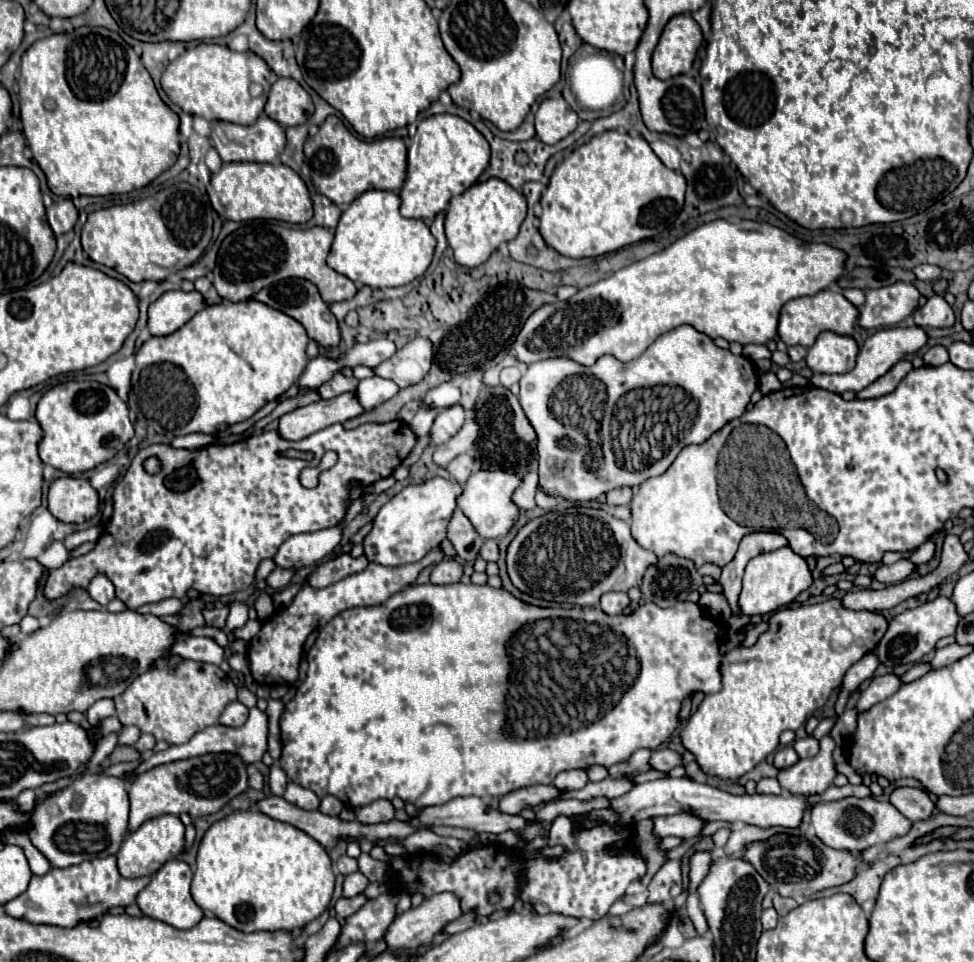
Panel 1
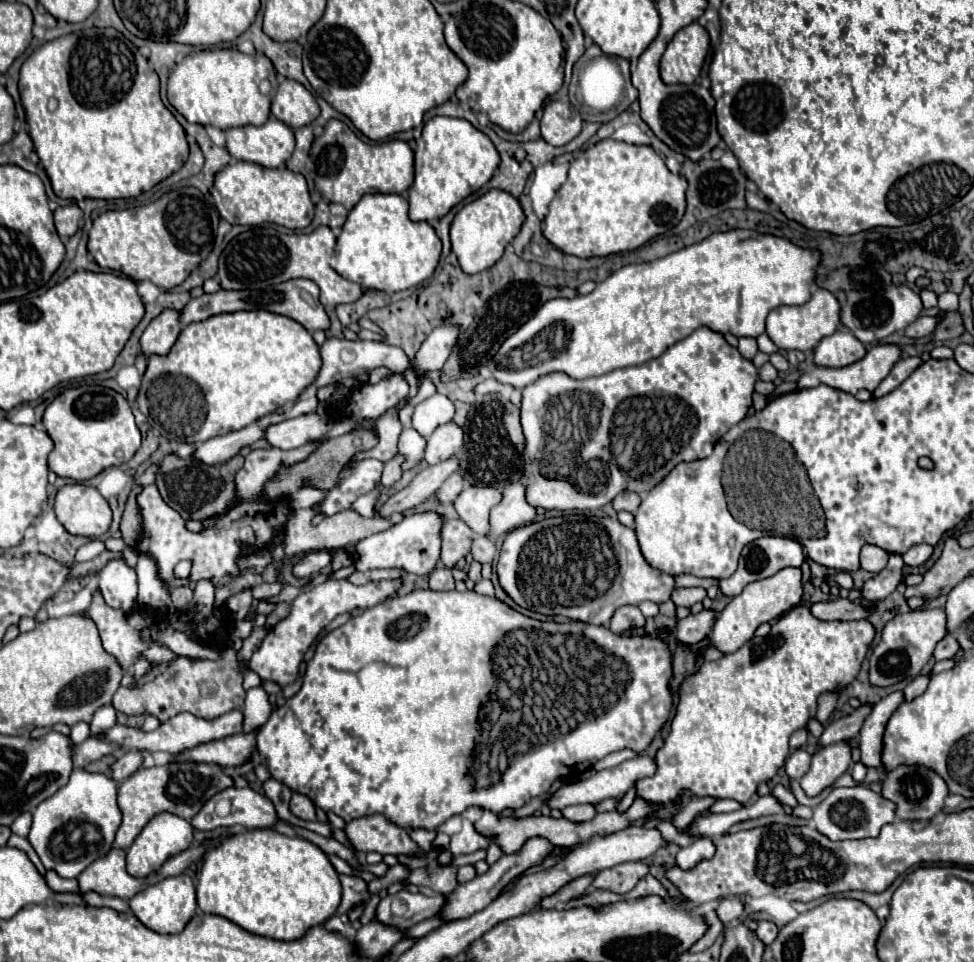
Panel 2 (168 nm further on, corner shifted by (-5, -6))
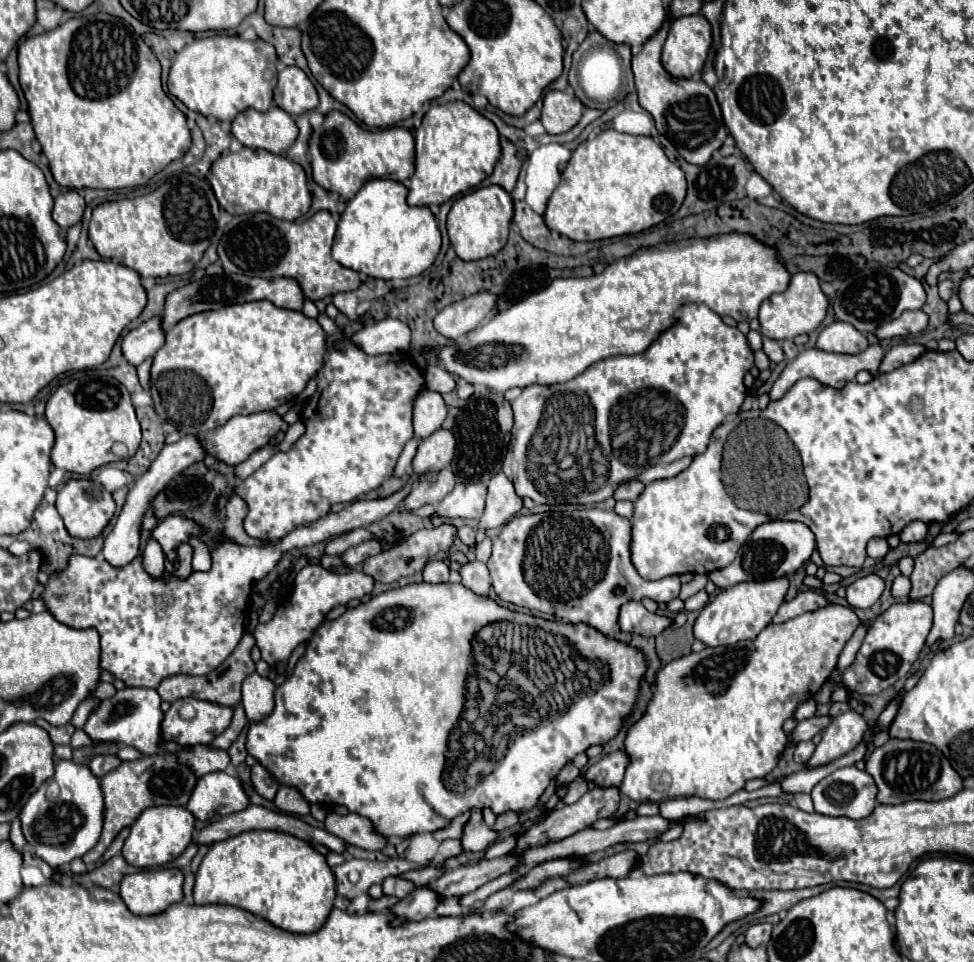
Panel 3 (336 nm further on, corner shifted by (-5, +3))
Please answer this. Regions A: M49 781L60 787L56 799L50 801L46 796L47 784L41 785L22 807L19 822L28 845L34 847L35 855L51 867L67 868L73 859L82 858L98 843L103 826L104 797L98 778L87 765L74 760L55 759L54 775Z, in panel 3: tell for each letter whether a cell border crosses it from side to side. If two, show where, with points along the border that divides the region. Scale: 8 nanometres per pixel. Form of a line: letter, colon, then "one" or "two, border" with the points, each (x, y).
A: one

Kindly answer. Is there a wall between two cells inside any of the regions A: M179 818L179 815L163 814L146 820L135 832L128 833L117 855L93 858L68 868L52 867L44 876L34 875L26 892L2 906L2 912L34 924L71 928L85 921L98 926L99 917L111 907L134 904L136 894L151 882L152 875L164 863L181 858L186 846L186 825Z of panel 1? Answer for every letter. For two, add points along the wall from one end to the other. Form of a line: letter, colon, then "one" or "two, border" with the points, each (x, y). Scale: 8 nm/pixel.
A: two, border (116, 855), (117, 869), (125, 877), (151, 876)

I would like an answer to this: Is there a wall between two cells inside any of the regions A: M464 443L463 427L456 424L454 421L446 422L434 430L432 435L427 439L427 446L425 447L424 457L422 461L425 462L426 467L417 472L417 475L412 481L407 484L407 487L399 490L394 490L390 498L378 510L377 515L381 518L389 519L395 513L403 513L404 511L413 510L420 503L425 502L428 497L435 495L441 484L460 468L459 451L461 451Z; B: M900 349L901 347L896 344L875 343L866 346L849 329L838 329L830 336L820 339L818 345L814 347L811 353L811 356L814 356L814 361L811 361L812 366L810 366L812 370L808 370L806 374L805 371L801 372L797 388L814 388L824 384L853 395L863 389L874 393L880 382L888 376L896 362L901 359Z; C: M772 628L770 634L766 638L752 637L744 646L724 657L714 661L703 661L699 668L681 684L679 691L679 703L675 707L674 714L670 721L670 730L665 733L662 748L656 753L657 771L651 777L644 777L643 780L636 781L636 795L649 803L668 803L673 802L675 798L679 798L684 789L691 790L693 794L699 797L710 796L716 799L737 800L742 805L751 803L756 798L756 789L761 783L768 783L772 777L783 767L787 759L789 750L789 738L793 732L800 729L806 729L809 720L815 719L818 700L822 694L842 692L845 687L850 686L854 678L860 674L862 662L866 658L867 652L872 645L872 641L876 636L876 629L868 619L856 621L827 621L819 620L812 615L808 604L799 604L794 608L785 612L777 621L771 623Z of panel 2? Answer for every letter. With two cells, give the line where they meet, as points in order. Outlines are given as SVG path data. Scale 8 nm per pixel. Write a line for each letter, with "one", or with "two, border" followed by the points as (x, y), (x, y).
A: two, border (457, 454), (437, 463), (427, 465)
B: two, border (868, 346), (860, 359), (843, 367), (812, 365)
C: one

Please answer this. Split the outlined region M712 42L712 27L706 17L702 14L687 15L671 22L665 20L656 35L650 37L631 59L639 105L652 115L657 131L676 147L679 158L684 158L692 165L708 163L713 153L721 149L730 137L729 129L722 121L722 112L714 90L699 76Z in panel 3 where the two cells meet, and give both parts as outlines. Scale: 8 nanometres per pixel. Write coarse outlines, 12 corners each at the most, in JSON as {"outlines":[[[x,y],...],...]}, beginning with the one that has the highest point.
{"outlines":[[[702,14],[673,20],[661,52],[676,78],[699,78],[712,42]],[[665,20],[632,56],[639,105],[704,165],[728,141],[714,90],[667,73]]]}

